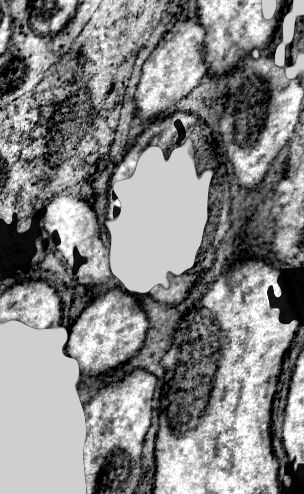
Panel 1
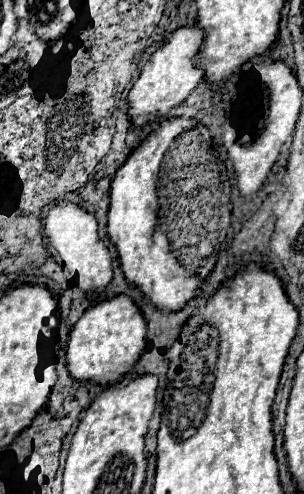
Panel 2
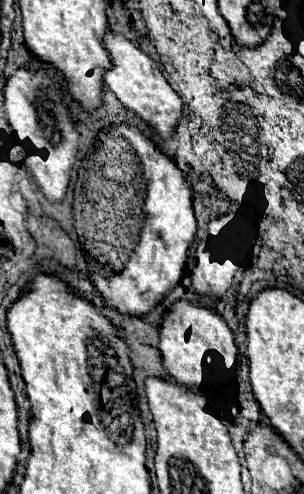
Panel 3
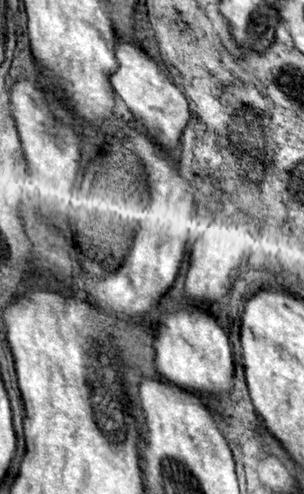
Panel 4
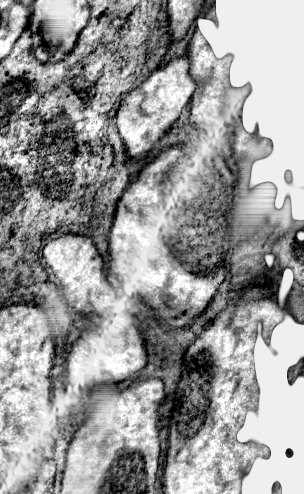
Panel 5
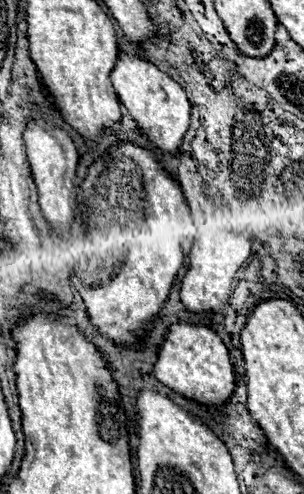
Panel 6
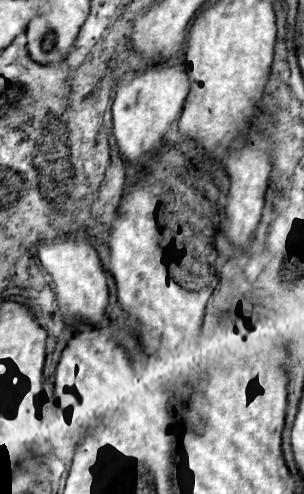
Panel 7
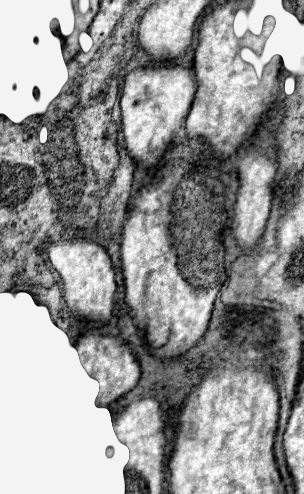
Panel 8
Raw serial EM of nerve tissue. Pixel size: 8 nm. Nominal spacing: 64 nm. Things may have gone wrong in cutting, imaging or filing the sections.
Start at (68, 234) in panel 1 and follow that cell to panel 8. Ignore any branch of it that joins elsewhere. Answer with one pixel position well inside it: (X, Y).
(89, 278)

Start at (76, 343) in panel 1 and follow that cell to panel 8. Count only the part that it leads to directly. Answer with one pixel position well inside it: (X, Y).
(100, 372)

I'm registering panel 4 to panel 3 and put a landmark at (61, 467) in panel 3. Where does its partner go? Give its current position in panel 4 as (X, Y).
(55, 465)

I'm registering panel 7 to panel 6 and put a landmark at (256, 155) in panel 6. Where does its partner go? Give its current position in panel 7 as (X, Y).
(46, 160)

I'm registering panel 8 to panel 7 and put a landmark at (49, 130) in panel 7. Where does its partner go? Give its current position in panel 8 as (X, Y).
(57, 126)

